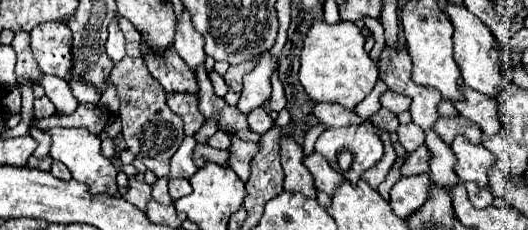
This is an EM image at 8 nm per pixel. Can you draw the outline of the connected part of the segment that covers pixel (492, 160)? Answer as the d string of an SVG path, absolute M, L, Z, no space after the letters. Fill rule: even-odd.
M455 137L451 143L451 151L457 157L455 173L457 177L465 181L473 181L479 187L487 189L489 187L489 171L497 163L497 155L493 155L489 149L483 145L473 145L465 137Z

